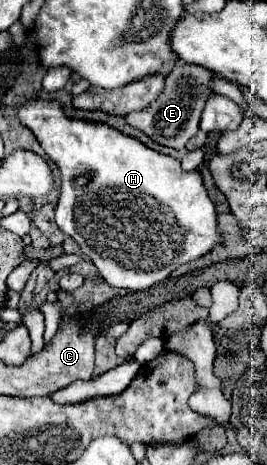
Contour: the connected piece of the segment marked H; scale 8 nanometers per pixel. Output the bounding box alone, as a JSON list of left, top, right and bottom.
[18,99,220,291]

